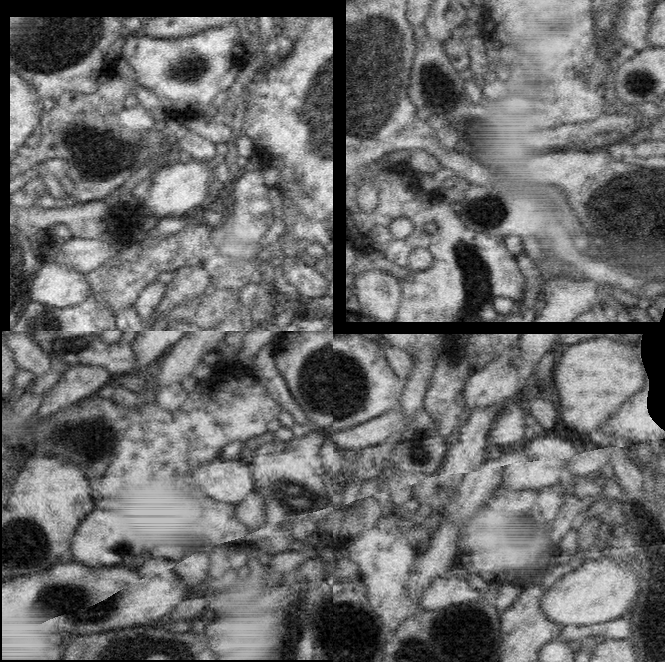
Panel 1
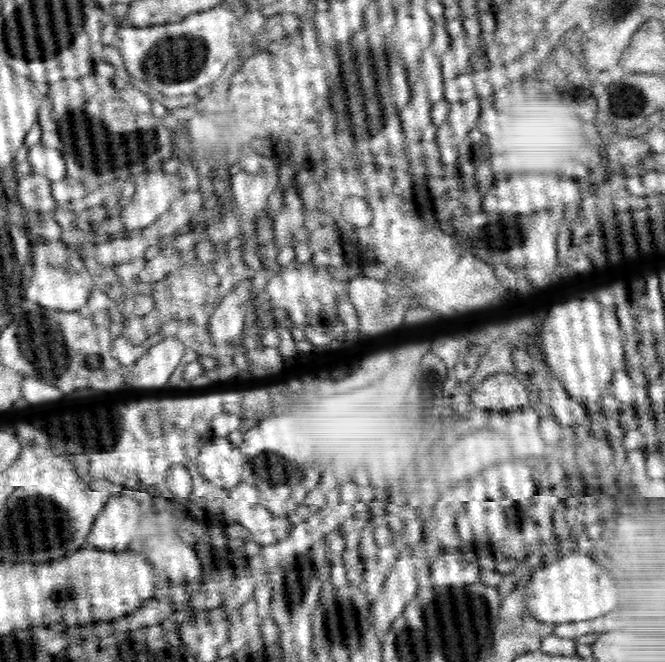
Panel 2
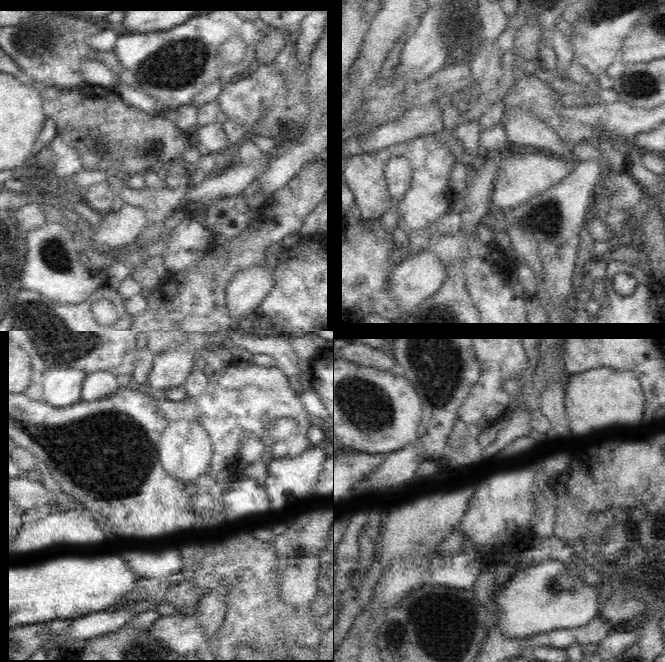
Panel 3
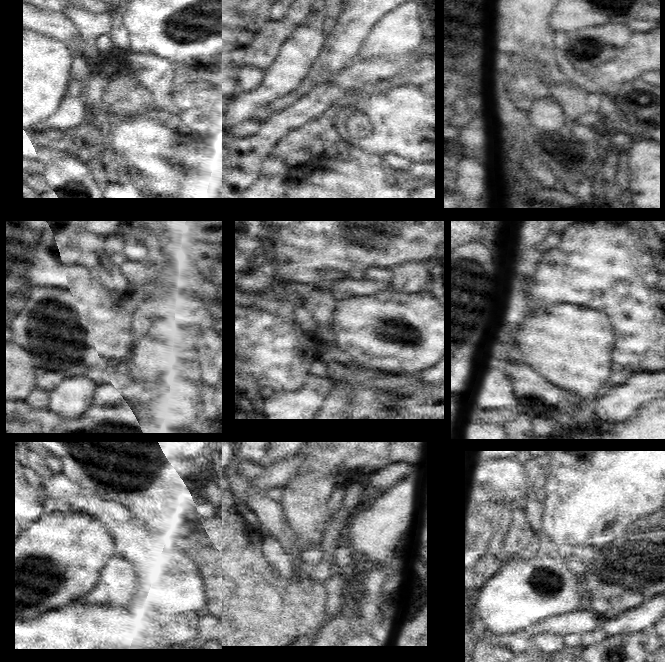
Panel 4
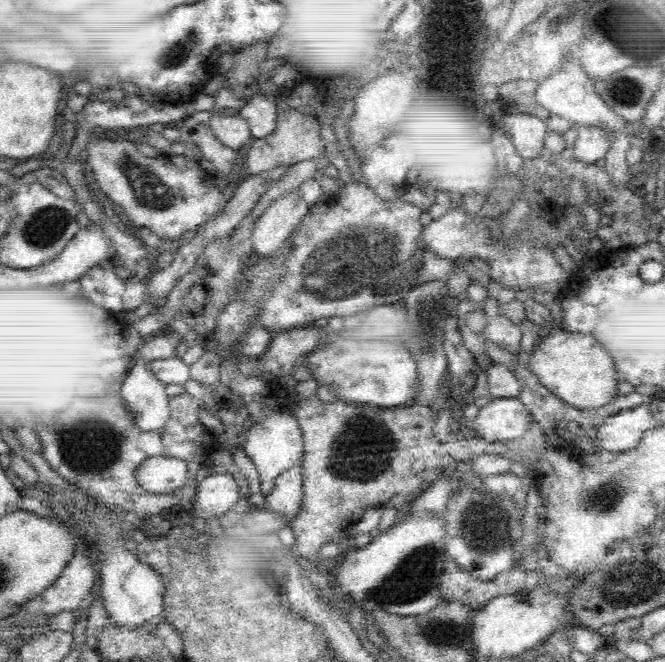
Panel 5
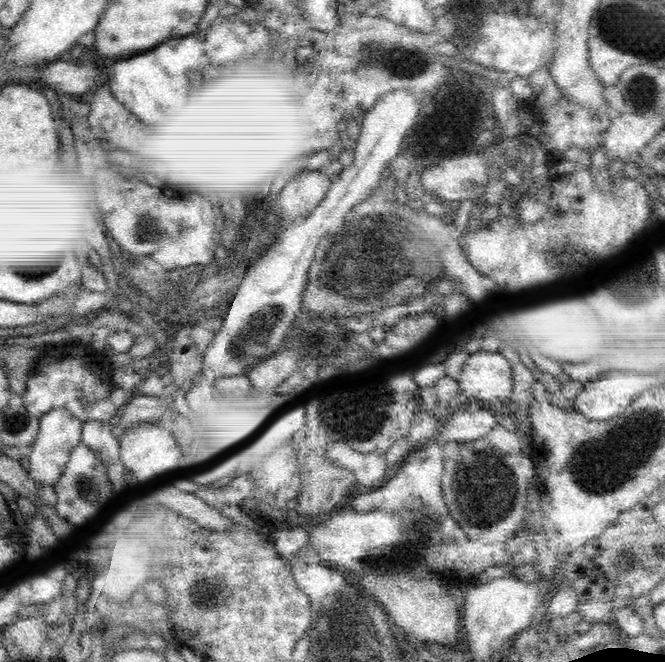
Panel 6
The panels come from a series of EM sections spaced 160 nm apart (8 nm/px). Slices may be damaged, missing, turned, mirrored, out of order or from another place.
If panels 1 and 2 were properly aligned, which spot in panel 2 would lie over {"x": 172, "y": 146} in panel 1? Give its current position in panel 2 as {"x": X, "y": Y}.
{"x": 167, "y": 141}

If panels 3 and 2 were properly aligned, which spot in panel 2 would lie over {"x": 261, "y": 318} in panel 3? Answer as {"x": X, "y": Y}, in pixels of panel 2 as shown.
{"x": 257, "y": 318}

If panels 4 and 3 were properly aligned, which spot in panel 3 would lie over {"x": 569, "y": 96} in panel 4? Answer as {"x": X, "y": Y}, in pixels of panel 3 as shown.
{"x": 619, "y": 138}

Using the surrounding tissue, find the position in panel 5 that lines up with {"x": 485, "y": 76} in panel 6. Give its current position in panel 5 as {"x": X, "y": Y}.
{"x": 470, "y": 80}

